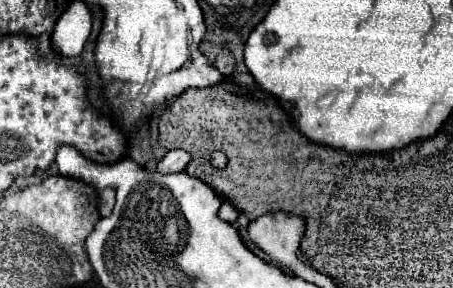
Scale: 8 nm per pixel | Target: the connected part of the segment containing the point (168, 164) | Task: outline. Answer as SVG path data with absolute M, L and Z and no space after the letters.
M169 150L169 152L161 158L157 170L159 170L161 174L183 172L185 166L189 164L189 160L191 160L191 154L189 154L189 152L185 152L185 150Z

